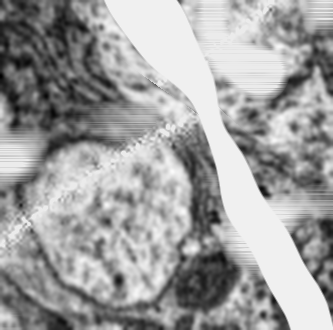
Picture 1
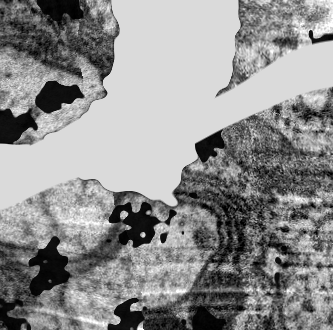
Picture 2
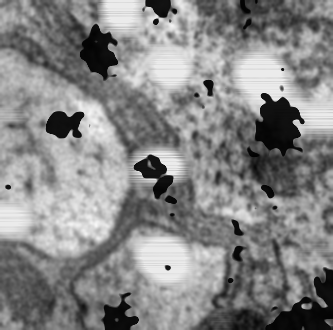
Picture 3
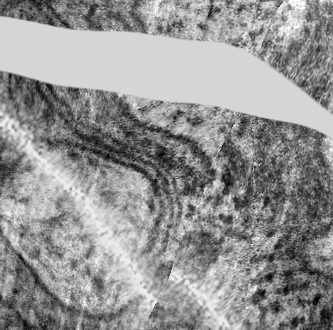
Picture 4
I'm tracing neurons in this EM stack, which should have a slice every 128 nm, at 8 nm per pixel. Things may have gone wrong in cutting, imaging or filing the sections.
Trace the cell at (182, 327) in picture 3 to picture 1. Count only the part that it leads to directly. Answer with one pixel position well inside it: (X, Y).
(112, 220)

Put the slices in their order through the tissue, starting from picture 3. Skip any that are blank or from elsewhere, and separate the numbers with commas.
3, 2, 1, 4

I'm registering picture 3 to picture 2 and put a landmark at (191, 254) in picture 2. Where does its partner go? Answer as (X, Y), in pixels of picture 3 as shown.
(201, 280)

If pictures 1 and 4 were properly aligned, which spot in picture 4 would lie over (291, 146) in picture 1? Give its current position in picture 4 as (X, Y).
(267, 182)

